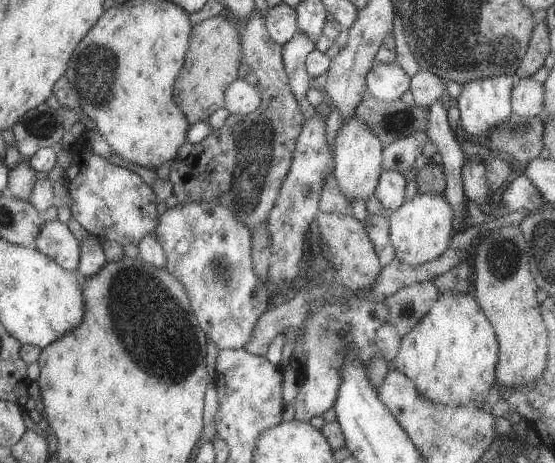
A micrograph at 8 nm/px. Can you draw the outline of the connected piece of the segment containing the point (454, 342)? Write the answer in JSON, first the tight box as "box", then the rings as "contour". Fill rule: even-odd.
{"box":[395,292,498,406],"contour":[[[457,292],[440,293],[430,305],[429,311],[400,337],[400,346],[395,354],[395,370],[406,375],[416,387],[416,391],[433,403],[462,406],[474,403],[477,393],[485,393],[495,381],[495,364],[498,356],[498,343],[485,314],[475,299]]]}

